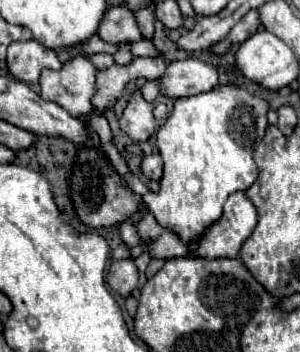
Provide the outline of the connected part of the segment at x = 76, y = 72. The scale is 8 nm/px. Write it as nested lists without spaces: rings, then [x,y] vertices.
[[[75,55],[73,59],[65,61],[59,71],[41,71],[41,97],[69,109],[73,117],[83,117],[95,111],[91,105],[91,97],[95,93],[95,75],[97,69],[93,67],[91,59]]]

